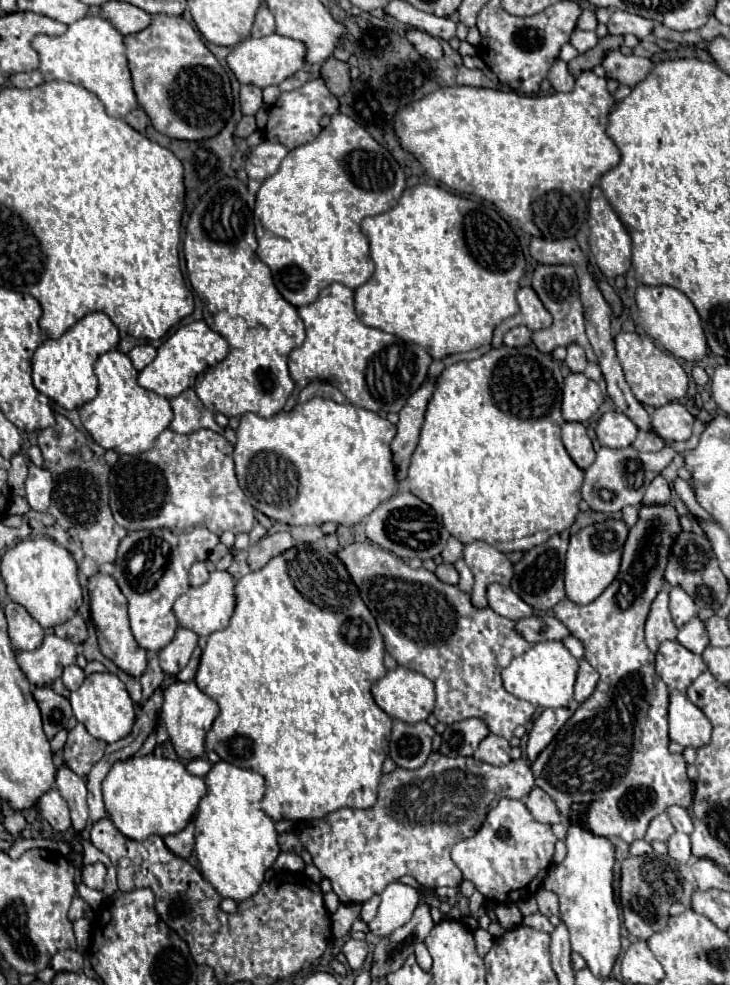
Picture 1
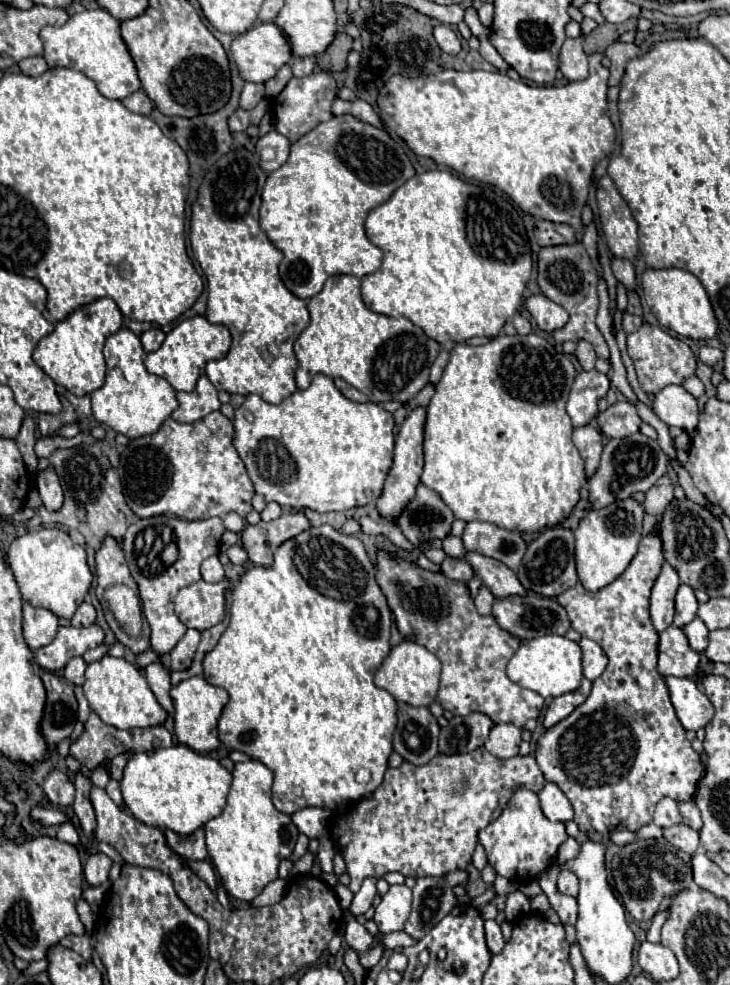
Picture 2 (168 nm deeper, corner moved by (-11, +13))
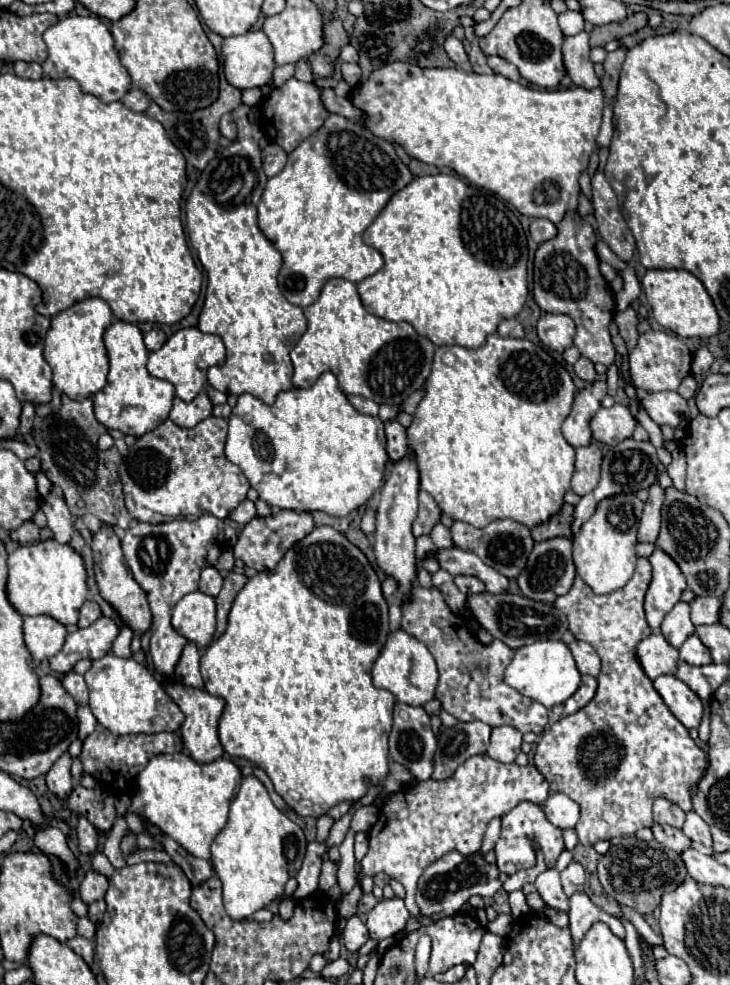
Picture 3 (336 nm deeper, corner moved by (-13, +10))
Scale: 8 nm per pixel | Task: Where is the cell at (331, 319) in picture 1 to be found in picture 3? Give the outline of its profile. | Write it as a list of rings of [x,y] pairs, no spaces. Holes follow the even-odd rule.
[[[329,279],[319,299],[305,307],[303,313],[309,325],[291,349],[295,387],[311,387],[321,373],[331,371],[345,395],[361,395],[379,405],[401,405],[413,391],[425,385],[435,345],[427,337],[421,337],[409,323],[393,323],[367,313],[355,283]]]

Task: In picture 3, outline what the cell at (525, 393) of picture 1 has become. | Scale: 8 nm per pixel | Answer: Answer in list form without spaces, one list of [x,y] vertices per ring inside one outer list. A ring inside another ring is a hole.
[[[491,335],[491,337],[487,337],[487,343],[479,349],[469,349],[469,347],[461,347],[461,345],[437,347],[433,369],[431,369],[431,375],[425,383],[425,397],[417,405],[413,425],[407,429],[409,451],[415,453],[417,467],[421,473],[421,489],[427,491],[437,501],[437,505],[441,507],[441,511],[447,517],[451,517],[453,521],[469,523],[469,525],[479,527],[479,529],[487,527],[491,521],[497,521],[497,519],[513,519],[517,523],[527,525],[529,529],[549,521],[563,507],[563,503],[565,503],[563,497],[571,489],[571,477],[575,471],[575,447],[569,445],[561,433],[561,425],[571,411],[573,397],[575,397],[575,385],[573,385],[569,371],[563,365],[559,365],[545,349],[531,343],[529,339]]]

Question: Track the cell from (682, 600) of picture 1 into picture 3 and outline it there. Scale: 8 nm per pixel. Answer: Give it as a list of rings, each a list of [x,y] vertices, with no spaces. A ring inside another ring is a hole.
[[[679,601],[667,615],[665,621],[661,625],[661,633],[665,635],[665,639],[675,645],[681,647],[681,643],[695,631],[695,625],[689,619],[691,613],[691,605],[685,601]]]

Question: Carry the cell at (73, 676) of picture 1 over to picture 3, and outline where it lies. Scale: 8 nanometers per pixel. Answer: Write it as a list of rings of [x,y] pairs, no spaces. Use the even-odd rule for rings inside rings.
[[[67,671],[63,675],[63,687],[65,691],[79,703],[79,705],[87,705],[87,685],[83,675],[79,675],[77,671]]]

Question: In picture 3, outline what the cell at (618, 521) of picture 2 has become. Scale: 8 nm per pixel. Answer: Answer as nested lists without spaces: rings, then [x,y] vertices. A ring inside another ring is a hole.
[[[619,495],[603,499],[595,515],[581,525],[579,535],[573,537],[573,561],[579,577],[597,593],[611,593],[621,589],[635,571],[637,563],[637,529],[643,501],[635,495]]]

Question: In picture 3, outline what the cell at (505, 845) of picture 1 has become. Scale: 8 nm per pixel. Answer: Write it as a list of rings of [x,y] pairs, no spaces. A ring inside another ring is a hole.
[[[521,801],[513,811],[509,811],[503,819],[501,819],[501,837],[495,845],[495,855],[497,855],[497,867],[499,871],[513,875],[521,869],[529,869],[535,867],[537,863],[537,851],[543,853],[545,865],[553,867],[559,853],[565,849],[563,845],[563,831],[555,825],[551,825],[541,809],[541,805],[533,803],[533,801]]]

